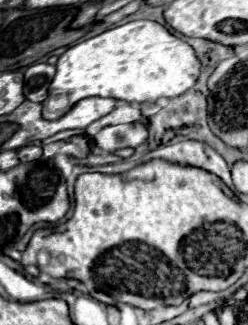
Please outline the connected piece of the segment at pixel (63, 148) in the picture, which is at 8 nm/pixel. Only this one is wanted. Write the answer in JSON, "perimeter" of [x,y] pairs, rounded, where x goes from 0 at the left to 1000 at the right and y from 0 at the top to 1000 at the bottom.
{"perimeter":[[[298,418],[282,431],[250,431],[250,437],[177,449],[185,486],[210,486],[226,474],[266,474],[290,486],[347,486],[363,468],[371,468],[371,443],[363,443],[363,425],[347,425],[347,418]]]}

